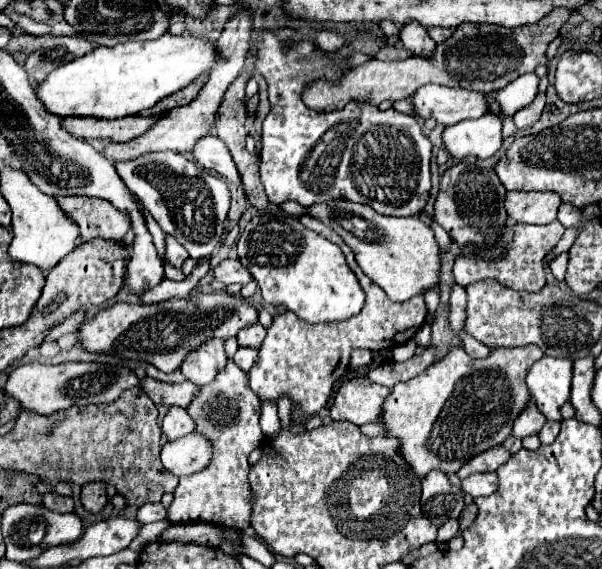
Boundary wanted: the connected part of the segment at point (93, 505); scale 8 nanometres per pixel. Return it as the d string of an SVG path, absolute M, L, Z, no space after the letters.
M101 480L97 482L87 482L81 490L81 502L85 510L89 512L101 512L103 506L107 504L107 490Z

